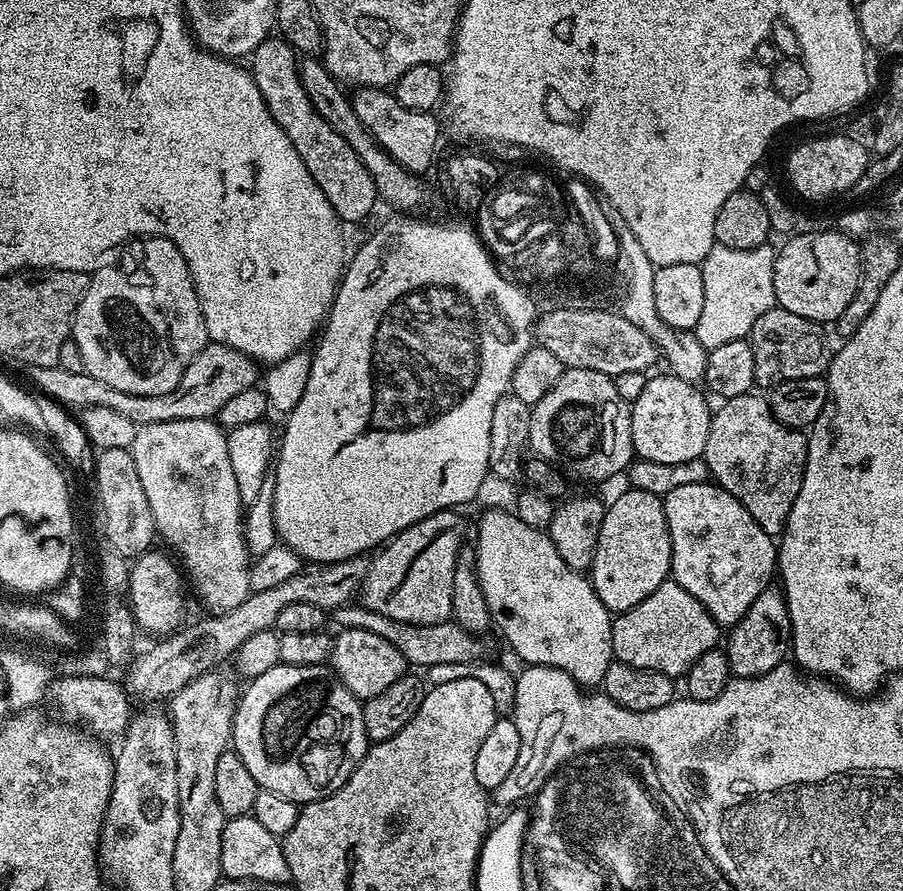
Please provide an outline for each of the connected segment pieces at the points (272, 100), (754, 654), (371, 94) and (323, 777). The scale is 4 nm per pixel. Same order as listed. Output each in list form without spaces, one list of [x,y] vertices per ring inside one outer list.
[[[282,38],[264,40],[252,51],[250,71],[274,122],[282,126],[294,150],[298,150],[298,158],[306,162],[306,170],[310,170],[310,178],[318,182],[318,190],[326,194],[326,202],[334,206],[341,221],[366,219],[372,207],[378,204],[374,178],[370,178],[358,154],[350,150],[346,138],[342,138],[342,134],[338,134],[338,130],[334,130],[334,126],[314,110],[306,90],[302,90],[296,49]]]
[[[769,586],[750,602],[750,610],[742,614],[737,624],[731,625],[728,640],[732,648],[727,649],[728,665],[732,676],[736,678],[754,678],[774,670],[774,666],[785,663],[790,652],[790,641],[792,639],[792,619],[788,613],[789,597],[784,596],[776,589]]]
[[[361,88],[355,94],[357,96],[353,95],[351,102],[364,130],[407,172],[424,174],[431,166],[432,159],[433,164],[437,159],[436,143],[440,140],[440,128],[436,125],[435,115],[432,112],[406,110],[406,106],[399,104],[391,91],[382,88]]]
[[[275,664],[266,674],[251,677],[248,689],[243,689],[236,705],[236,715],[232,717],[232,739],[231,747],[240,755],[242,762],[246,762],[246,770],[254,774],[254,782],[266,790],[274,790],[274,794],[282,794],[282,798],[290,798],[295,804],[313,804],[315,800],[326,798],[334,794],[350,778],[350,774],[359,764],[360,759],[365,756],[370,747],[370,741],[366,734],[364,725],[364,710],[361,701],[357,700],[356,695],[337,678],[324,664],[314,666],[290,666],[289,664]]]

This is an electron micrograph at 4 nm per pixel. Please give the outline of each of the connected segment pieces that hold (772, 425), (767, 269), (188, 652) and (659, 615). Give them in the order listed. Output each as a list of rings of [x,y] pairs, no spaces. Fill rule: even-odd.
[[[757,394],[739,396],[723,401],[720,409],[711,413],[708,422],[708,437],[703,458],[708,466],[711,479],[725,488],[731,496],[738,498],[742,506],[766,530],[766,534],[776,538],[781,535],[790,518],[790,510],[802,490],[804,467],[808,461],[808,438],[799,428],[787,428],[778,418],[774,418],[772,405]]]
[[[771,243],[758,246],[754,250],[730,250],[730,246],[713,244],[710,254],[700,264],[702,270],[702,314],[705,318],[716,316],[715,346],[723,346],[725,342],[745,339],[751,333],[754,322],[766,314],[766,310],[777,307],[774,294],[774,262],[777,249]]]
[[[364,556],[329,564],[308,562],[300,567],[298,574],[286,579],[281,585],[274,586],[273,589],[251,591],[234,610],[205,616],[198,622],[183,625],[178,631],[159,639],[162,641],[144,651],[131,664],[126,678],[127,688],[134,695],[148,700],[146,702],[158,702],[156,700],[162,697],[170,698],[194,678],[213,671],[226,658],[231,659],[246,639],[273,629],[283,607],[295,602],[304,602],[325,610],[347,605],[353,599],[351,596],[355,597],[363,588],[368,565],[369,561]]]
[[[669,578],[650,598],[613,619],[612,655],[642,670],[658,670],[673,678],[683,678],[699,656],[717,647],[720,632],[722,636],[721,625],[705,610],[702,602]]]

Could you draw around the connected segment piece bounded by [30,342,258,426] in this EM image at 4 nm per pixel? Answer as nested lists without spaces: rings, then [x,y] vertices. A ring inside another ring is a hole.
[[[208,343],[202,351],[186,366],[182,374],[182,382],[174,386],[172,392],[151,396],[150,394],[126,394],[122,390],[114,390],[106,386],[106,382],[98,382],[86,371],[74,374],[62,367],[32,368],[32,380],[41,388],[45,397],[51,397],[61,406],[72,410],[89,408],[90,406],[110,406],[110,410],[118,410],[118,414],[130,418],[137,426],[170,422],[171,420],[203,420],[215,417],[223,404],[234,398],[241,390],[253,387],[257,383],[257,361],[246,354],[234,350],[225,344]]]

